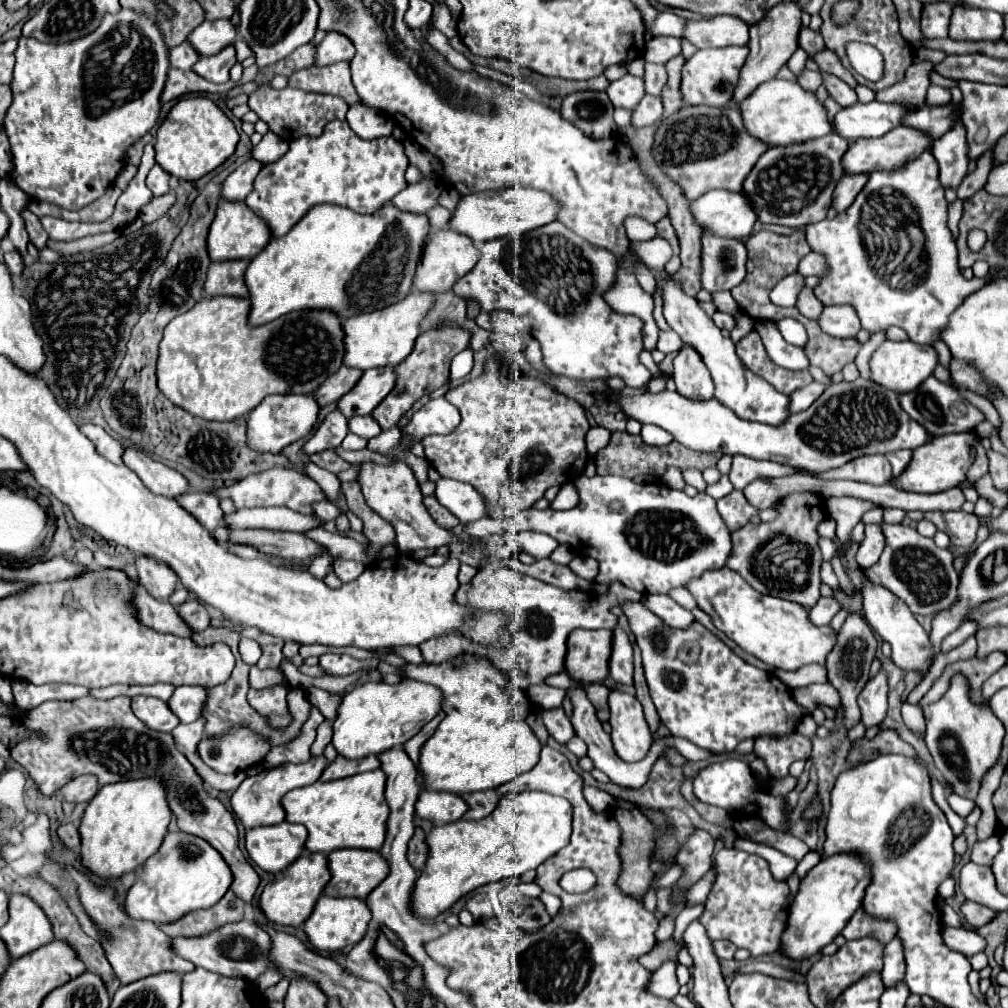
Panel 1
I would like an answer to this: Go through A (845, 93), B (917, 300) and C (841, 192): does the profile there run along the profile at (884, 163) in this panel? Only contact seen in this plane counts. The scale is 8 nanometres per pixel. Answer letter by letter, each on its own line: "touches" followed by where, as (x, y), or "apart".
A: apart
B: touches (902, 165)
C: touches (856, 173)

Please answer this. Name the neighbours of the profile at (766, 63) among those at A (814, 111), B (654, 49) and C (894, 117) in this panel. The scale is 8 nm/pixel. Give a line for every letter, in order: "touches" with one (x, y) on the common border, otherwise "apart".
A: touches (755, 89)
B: apart
C: apart

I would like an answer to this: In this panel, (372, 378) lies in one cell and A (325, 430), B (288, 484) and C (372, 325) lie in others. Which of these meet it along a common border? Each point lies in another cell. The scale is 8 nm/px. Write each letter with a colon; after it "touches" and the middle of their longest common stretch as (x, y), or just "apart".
A: touches (342, 413)
B: apart
C: touches (379, 367)

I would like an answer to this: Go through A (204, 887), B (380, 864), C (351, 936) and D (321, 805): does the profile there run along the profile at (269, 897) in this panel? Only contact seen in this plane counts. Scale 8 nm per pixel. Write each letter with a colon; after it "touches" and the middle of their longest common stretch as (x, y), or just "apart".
A: apart
B: touches (330, 874)
C: touches (312, 909)
D: touches (317, 851)

